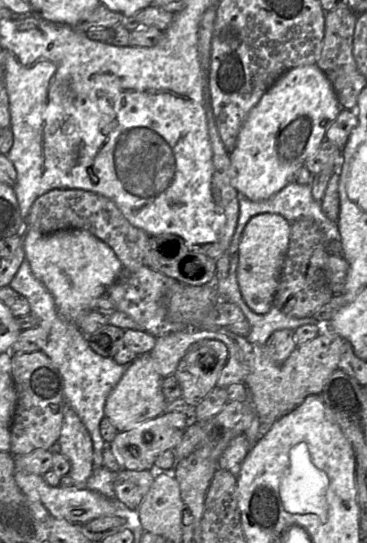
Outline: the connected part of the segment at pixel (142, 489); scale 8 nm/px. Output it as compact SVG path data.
M122 469L116 472L113 482L115 498L130 510L137 511L148 493L155 476L155 471Z

